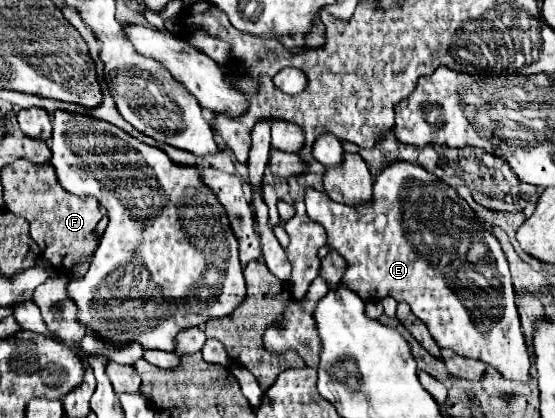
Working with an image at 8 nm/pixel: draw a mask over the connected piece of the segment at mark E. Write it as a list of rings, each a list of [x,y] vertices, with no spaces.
[[[403,160],[389,164],[375,178],[373,200],[359,208],[337,204],[325,192],[313,188],[305,192],[307,214],[327,230],[327,244],[347,260],[347,272],[341,284],[347,284],[347,288],[363,296],[363,300],[383,300],[391,296],[397,302],[407,302],[411,312],[427,326],[437,346],[451,348],[465,358],[481,360],[507,380],[529,382],[531,358],[521,332],[509,266],[499,242],[485,230],[487,250],[491,250],[491,256],[497,260],[497,288],[495,282],[491,286],[487,280],[485,284],[453,286],[453,272],[427,268],[427,258],[413,248],[407,238],[407,228],[401,222],[401,190],[413,180],[421,182],[421,166]]]

